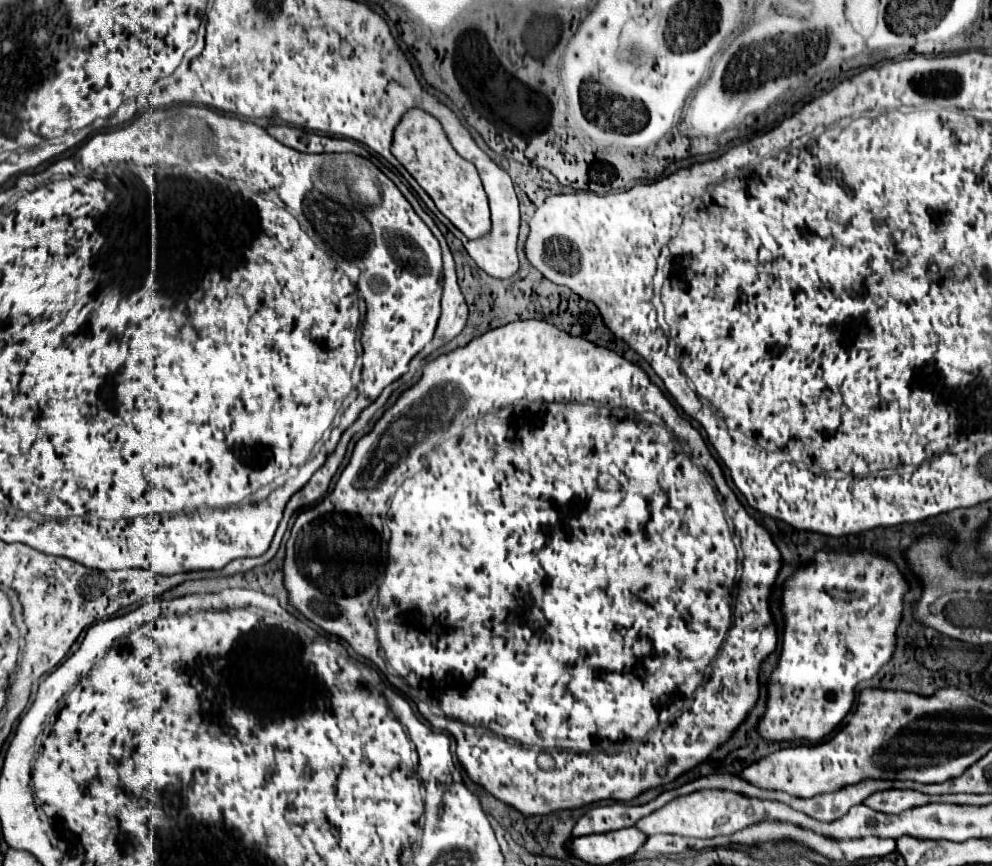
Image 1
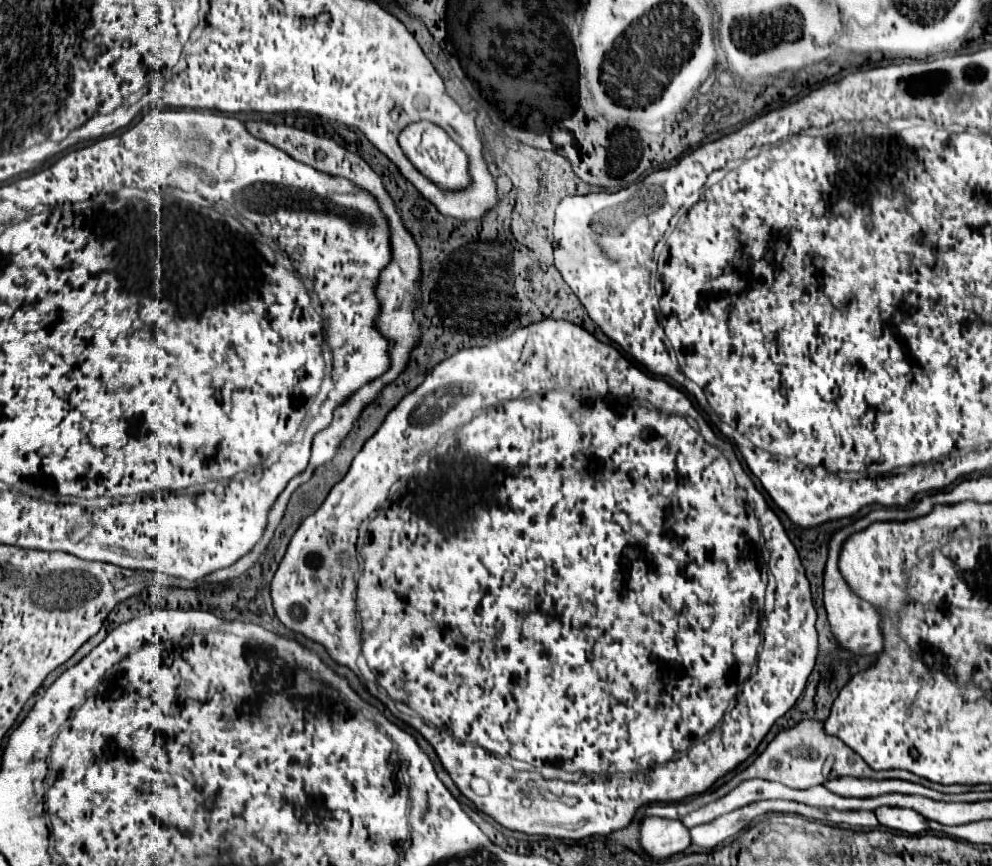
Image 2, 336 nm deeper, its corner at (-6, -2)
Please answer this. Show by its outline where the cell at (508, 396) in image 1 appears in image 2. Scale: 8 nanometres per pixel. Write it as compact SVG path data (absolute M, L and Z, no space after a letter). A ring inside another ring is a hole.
M543 319L543 321L537 321L537 323L531 323L531 325L527 325L527 327L521 327L521 329L517 329L517 331L513 331L513 333L511 333L511 335L509 335L509 337L503 337L503 339L499 339L499 341L493 341L493 343L489 343L489 345L485 345L485 347L471 347L471 349L463 349L463 351L459 351L459 353L455 353L455 355L451 355L451 357L447 357L447 359L445 359L445 361L441 361L441 363L439 363L439 365L435 365L435 367L433 367L433 371L431 371L431 373L429 373L429 375L427 375L427 377L425 377L425 381L423 381L423 383L421 383L421 385L419 385L419 387L417 387L417 389L415 389L415 391L413 391L413 393L409 393L409 395L405 395L405 397L403 397L403 399L401 399L401 403L399 403L399 405L397 405L397 407L395 407L395 409L393 409L393 411L389 411L389 415L387 415L387 417L385 417L385 421L383 421L383 423L381 423L381 427L379 427L379 431L377 431L377 433L375 433L375 435L373 435L373 437L371 437L371 439L369 439L369 441L367 441L367 443L365 443L365 445L363 445L363 449L361 449L361 451L359 451L359 453L357 453L357 457L355 457L355 459L353 459L353 463L351 463L351 469L349 469L349 471L347 471L347 475L345 475L345 477L343 477L343 481L339 481L339 483L337 483L337 485L335 485L335 487L333 487L333 489L331 489L331 491L329 491L329 495L327 495L327 499L325 499L325 501L323 501L323 505L321 505L321 507L319 507L319 509L317 509L317 511L315 511L315 513L313 513L313 515L309 515L309 517L307 517L307 519L305 519L305 521L303 521L303 523L301 523L301 525L299 525L299 529L297 529L297 531L295 531L295 535L293 535L293 539L291 539L291 543L289 543L289 547L287 547L287 553L285 553L285 557L283 557L283 561L281 561L281 563L279 563L279 569L277 569L277 573L275 573L275 577L273 577L273 581L271 581L271 599L273 599L273 607L275 607L275 613L277 613L277 617L279 617L279 619L281 619L281 623L283 623L283 625L285 625L285 627L287 627L287 629L291 629L291 631L295 631L295 633L303 633L303 635L305 635L305 637L309 637L309 639L313 639L313 641L317 641L317 643L321 643L321 645L325 645L325 647L327 647L327 651L329 651L329 655L331 655L331 657L333 657L333 659L335 659L335 661L337 661L337 663L341 663L341 665L347 665L347 667L349 667L349 669L355 669L355 671L357 671L357 657L359 657L359 653L361 653L361 638L362 638L362 646L363 646L363 655L365 655L365 659L367 659L367 663L369 663L369 667L371 667L371 671L373 671L373 669L375 669L375 675L377 675L377 683L379 683L379 685L381 685L381 687L383 687L383 689L385 689L385 691L387 691L387 695L389 695L389 697L391 697L391 699L381 699L381 701L383 701L383 703L385 703L385 705L387 705L387 707L389 707L389 709L391 709L391 711L393 711L393 715L397 715L397 717L399 717L399 719L403 719L403 721L405 721L405 723L409 723L409 725L411 725L411 727L415 727L415 729L417 729L417 731L419 731L419 733L421 733L421 735L423 735L423 737L425 737L425 739L427 739L427 741L429 741L429 743L431 743L431 745L433 745L433 747L435 747L435 751L437 751L437 755L439 755L439 759L441 759L441 763L443 763L443 767L445 767L445 771L447 771L447 773L449 773L449 775L451 775L451 779L453 779L453 781L455 781L455 785L457 785L457 787L459 787L459 789L461 789L461 793L463 793L463 795L465 795L465 797L469 797L469 799L471 799L471 801L473 801L473 803L475 803L475 805L477 805L477 809L479 809L479 811L483 811L483 813L487 813L487 815L491 815L491 817L493 817L493 819L495 819L495 821L497 821L497 823L499 823L499 825L503 825L503 827L507 827L507 829L511 829L511 831L519 831L519 833L525 833L525 835L537 835L537 837L547 837L547 839L567 839L567 841L579 841L579 839L585 839L585 837L593 837L593 835L601 835L601 837L605 837L605 835L609 835L609 833L611 833L611 831L617 831L617 829L623 829L623 827L627 827L627 825L629 825L629 821L631 821L631 819L633 819L633 815L635 815L635 811L637 811L637 809L639 809L639 807L641 807L641 805L647 805L647 803L655 803L655 801L679 801L679 799L685 799L685 797L691 797L691 795L697 795L697 793L703 793L703 791L707 791L707 789L709 789L709 787L711 787L711 785L713 785L713 783L715 783L715 781L717 781L717 779L719 779L719 777L723 777L723 775L727 775L727 773L729 773L729 771L733 771L733 769L735 769L735 767L737 767L737 765L739 765L739 763L743 763L743 761L745 761L745 759L747 759L747 757L749 757L749 755L751 755L751 753L753 753L753 751L755 751L755 749L757 749L757 745L759 745L759 743L761 743L761 741L763 741L763 737L765 737L765 735L767 735L767 731L769 731L769 729L771 729L771 727L773 727L773 723L775 723L775 721L777 721L777 719L779 719L779 717L783 717L783 715L785 715L785 713L787 713L787 711L789 711L789 709L791 709L791 707L793 707L793 705L795 705L795 701L797 701L797 699L799 699L799 695L801 695L801 693L803 693L803 689L805 689L805 683L807 683L807 677L809 677L809 673L811 673L811 671L813 671L813 665L815 665L815 657L817 657L817 631L815 631L815 619L817 619L817 613L815 613L815 607L813 607L813 601L811 601L811 591L809 591L809 581L807 581L807 577L805 577L805 569L803 569L803 565L801 565L801 561L799 561L799 555L797 555L797 549L795 549L795 547L793 547L793 543L791 543L791 541L789 541L789 537L787 537L787 533L785 533L785 529L783 529L783 525L781 525L781 521L779 521L779 517L777 517L777 515L775 515L775 513L773 513L773 511L771 511L771 509L769 509L769 507L765 507L765 509L763 509L763 511L761 511L761 513L759 513L759 519L758 519L758 517L757 517L757 515L755 515L755 511L754 511L754 510L753 510L753 507L752 507L752 506L751 506L751 503L749 503L749 502L748 502L748 501L747 501L747 491L746 491L746 490L745 490L745 489L755 489L755 487L749 487L749 485L753 485L753 481L752 481L752 480L751 480L751 478L750 478L750 477L749 477L749 476L748 476L748 475L747 475L747 474L746 474L746 472L745 472L745 471L744 471L744 469L743 469L743 467L741 467L741 463L739 463L739 461L737 461L737 457L735 457L735 453L733 453L733 447L731 447L731 443L729 443L729 441L721 441L721 439L717 439L717 437L715 437L715 435L713 435L713 431L711 431L711 429L709 429L709 425L703 425L703 423L701 423L701 433L703 433L703 435L705 435L705 437L707 437L707 441L709 441L709 443L707 443L707 441L705 441L705 439L703 439L703 435L701 435L701 433L699 433L699 431L695 431L695 429L693 429L693 427L691 427L691 425L689 425L689 423L687 423L687 421L685 421L685 417L683 417L683 415L691 415L691 417L695 417L695 419L701 419L701 417L699 417L699 413L697 413L697 411L695 411L695 407L693 407L693 405L691 405L691 401L689 401L689 399L687 399L687 395L685 395L685 393L683 393L683 391L679 391L679 389L677 389L677 387L673 387L673 385L669 385L669 383L667 383L667 381L663 381L663 379L653 379L653 377L649 377L649 375L647 375L647 373L643 373L643 371L641 371L641 369L639 369L639 367L635 367L635 365L633 365L633 363L631 363L631 361L629 361L629 359L627 359L627 357L625 357L625 355L621 355L621 353L619 353L619 351L617 351L617 349L615 349L615 347L613 347L613 345L605 345L605 343L601 343L601 341L597 341L597 339L595 339L595 337L593 337L593 335L591 335L591 333L587 333L587 331L585 331L585 329L583 329L583 327L579 327L579 325L573 325L573 323L569 323L569 321L555 321L555 319ZM655 409L659 409L659 411L655 411ZM665 411L671 411L671 413L677 413L677 415L671 415L671 413L665 413ZM705 427L707 427L707 429L705 429ZM443 435L445 435L445 437L449 437L449 439L439 439L439 437L443 437ZM437 441L439 441L439 443L437 443ZM711 443L715 443L715 447L711 447ZM717 447L719 447L719 449L721 449L721 451L723 451L723 453L725 453L725 455L727 455L727 457L725 457L725 455L723 455L723 453L721 453L721 451L719 451L719 449L717 449ZM729 459L731 459L731 465L729 465ZM737 467L739 467L739 469L737 469ZM449 469L451 469L451 471L449 471ZM731 469L733 469L733 471L735 471L735 473L733 473L733 471L731 471ZM737 471L739 471L739 473L737 473ZM735 479L739 479L739 483L737 483L737 481L735 481ZM391 485L395 485L395 491L393 491L393 489L391 489ZM743 490L744 490L744 491L743 491ZM393 497L395 497L395 499L397 499L397 501L395 501L395 499L393 499ZM391 499L393 499L393 501L391 501ZM413 499L435 499L435 519L433 519L433 501L413 501ZM385 501L389 501L389 503L385 503ZM381 505L383 505L383 507L381 507ZM377 509L379 509L379 511L377 511ZM759 521L761 521L761 524L760 524L760 522L759 522ZM759 524L760 524L760 527L761 527L761 525L763 525L763 535L765 535L765 539L764 539L764 537L763 537L763 536L762 536L762 530L761 530L761 528L759 528ZM762 539L764 539L764 541L767 541L767 549L769 549L769 553L771 553L771 559L769 559L769 571L770 571L770 572L771 572L771 573L773 573L773 577L775 577L775 581L777 581L777 589L775 589L775 607L773 607L773 611L771 611L771 613L767 613L767 617L765 617L765 619L767 619L767 627L765 627L765 629L764 629L764 632L763 632L763 634L764 634L764 635L763 635L763 639L762 639L762 636L761 636L761 634L760 634L760 632L759 632L759 627L760 627L760 622L761 622L761 620L762 620L762 619L763 619L763 617L764 617L764 602L765 602L765 585L767 585L767 569L765 569L765 563L763 563L763 557L761 557L761 545L759 545L759 541L761 541L761 540L762 540ZM669 557L671 557L671 559L669 559ZM359 623L361 623L361 624L360 624L360 627L359 627ZM689 629L691 629L691 631L689 631ZM762 640L763 640L763 649L761 649L761 653L759 653L759 661L757 661L757 667L753 667L753 665L755 665L755 655L757 655L757 647L759 647L759 646L760 646L760 645L761 645L761 643L762 643ZM811 645L815 645L815 647L811 647ZM505 673L507 673L507 675L505 675ZM739 681L741 681L741 683L739 683ZM739 687L741 687L741 689L739 689ZM737 693L739 693L739 695L737 695ZM735 695L737 695L737 697L735 697ZM733 697L735 697L735 705L733 705L733 707L731 707L731 711L729 711L729 701L731 701L731 699L733 699ZM665 699L667 699L667 707L665 707ZM399 703L405 703L405 705L407 705L407 711L409 711L409 713L403 713L403 711L401 711L401 709L399 709L399 707L401 707L401 705L399 705ZM723 719L725 719L725 721L723 721ZM499 758L500 758L500 759L499 759ZM501 760L502 760L502 761L501 761ZM503 762L505 762L505 763L507 763L507 764L510 764L510 765L505 765L505 763L503 763ZM543 763L546 763L546 765L543 765ZM511 767L513 767L513 769L511 769ZM562 767L563 767L563 768L562 768ZM564 769L565 769L565 770L564 770ZM565 771L581 771L581 774L580 774L580 773L570 773L570 772L565 772ZM582 773L583 773L583 775L582 775ZM477 777L481 777L481 779L485 779L485 781L487 781L487 783L489 783L489 793L487 793L487 795L477 795L477 793L475 793L475 791L473 791L473 789L471 789L471 781L473 781L473 779L477 779ZM569 782L575 782L575 783L569 783ZM571 797L573 797L573 799L571 799Z

